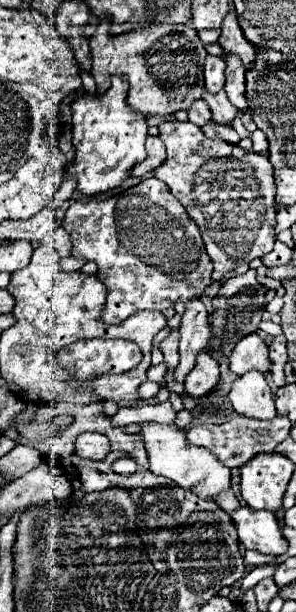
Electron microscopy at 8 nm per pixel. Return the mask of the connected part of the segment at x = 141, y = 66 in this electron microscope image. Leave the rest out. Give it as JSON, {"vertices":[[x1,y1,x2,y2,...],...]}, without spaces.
{"vertices":[[150,23,120,35,96,33,90,37,90,49,90,73,96,79,98,93,108,87,106,75,128,75,128,103,144,115,172,115,178,109,188,109,190,103,200,99,204,87,204,55,208,53,190,25]]}

